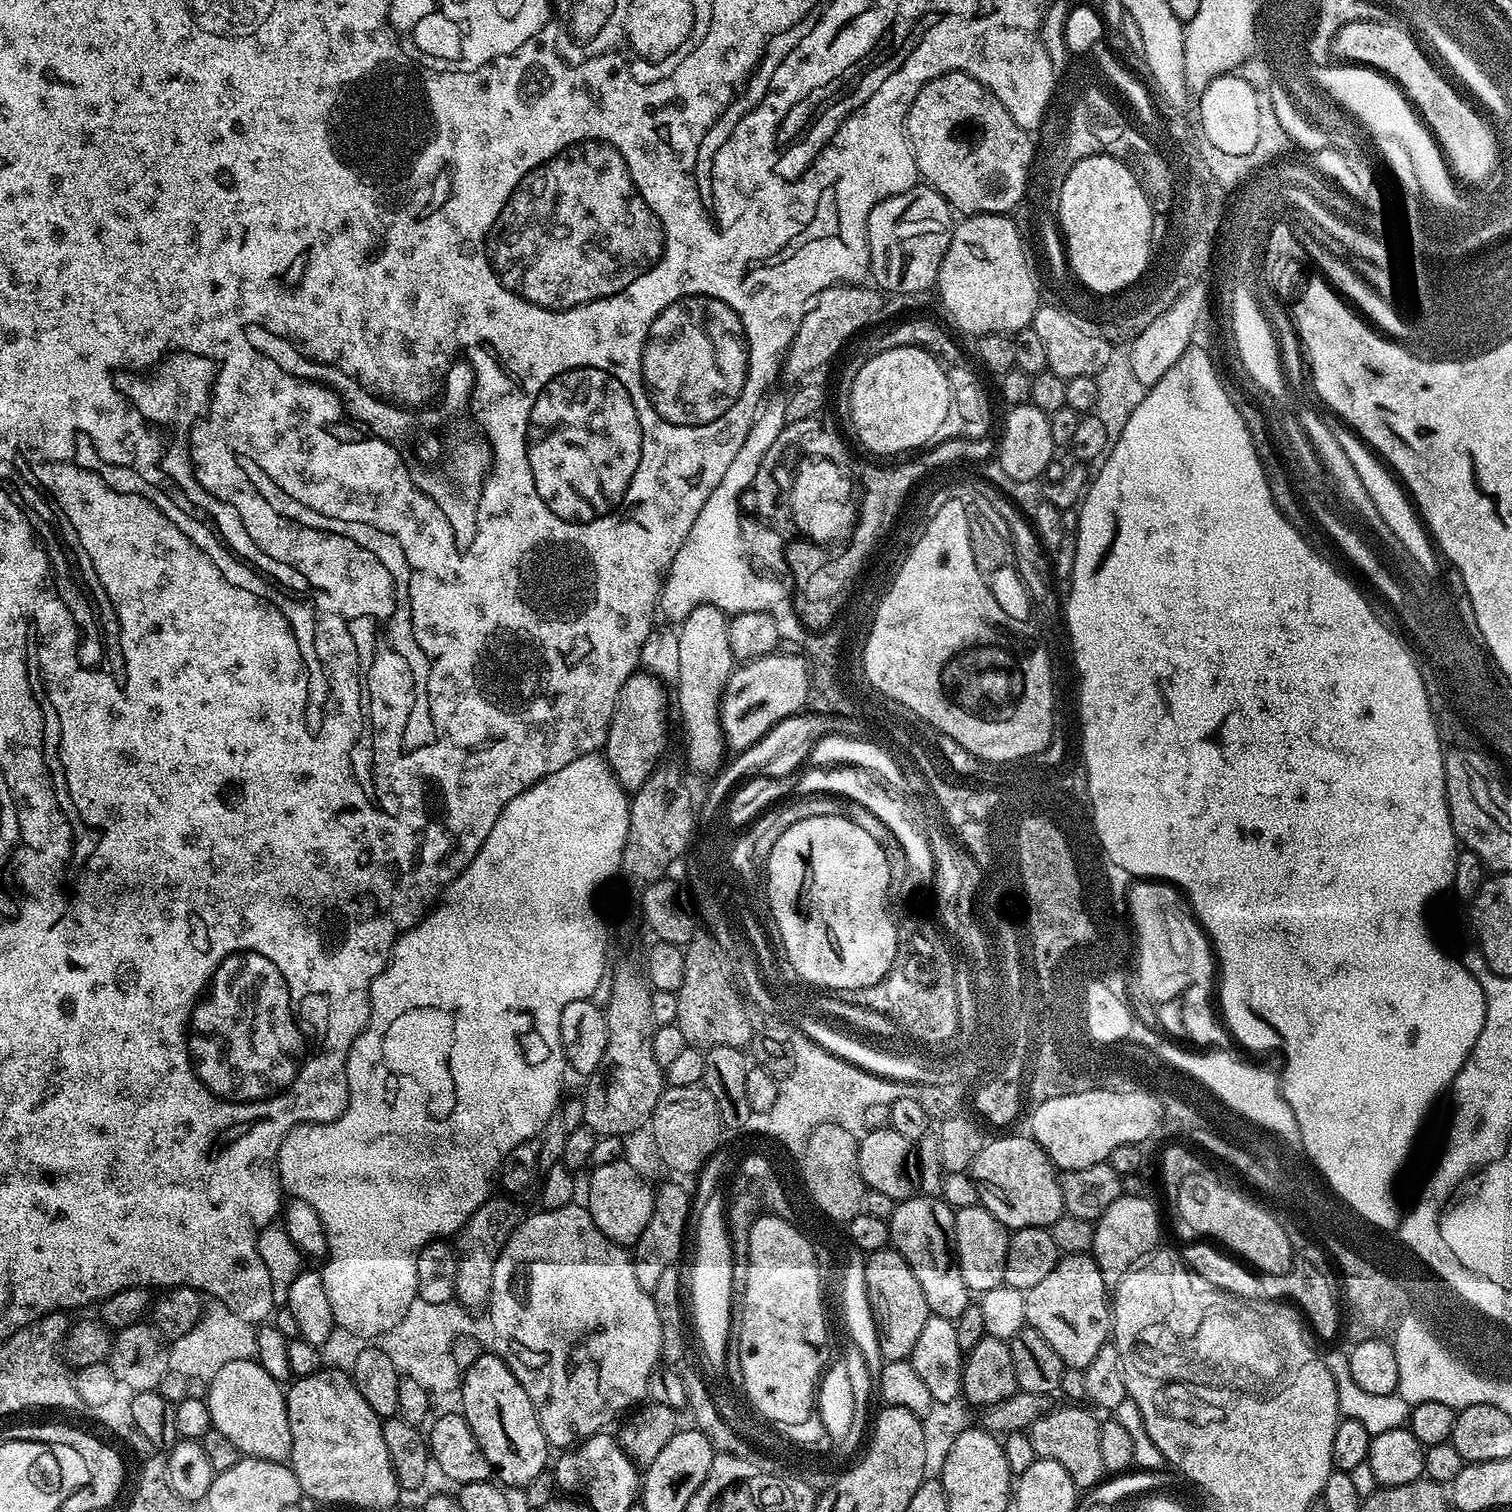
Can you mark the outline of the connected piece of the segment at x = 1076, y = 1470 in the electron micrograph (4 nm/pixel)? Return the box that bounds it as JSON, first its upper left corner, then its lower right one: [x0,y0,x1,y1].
[1027,1406,1106,1489]

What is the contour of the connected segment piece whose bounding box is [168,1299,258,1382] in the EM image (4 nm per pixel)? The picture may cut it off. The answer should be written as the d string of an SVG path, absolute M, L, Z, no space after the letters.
M209 1299L203 1305L203 1315L188 1333L173 1339L168 1349L169 1369L184 1374L189 1382L208 1382L208 1360L212 1364L226 1366L235 1360L251 1360L256 1356L257 1325L246 1322L246 1318L238 1318L220 1300Z

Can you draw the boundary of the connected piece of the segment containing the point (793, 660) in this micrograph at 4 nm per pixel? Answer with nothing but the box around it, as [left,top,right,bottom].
[720,651,809,753]

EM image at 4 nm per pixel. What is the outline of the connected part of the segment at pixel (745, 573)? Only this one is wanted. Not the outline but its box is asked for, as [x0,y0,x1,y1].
[658,470,789,622]

